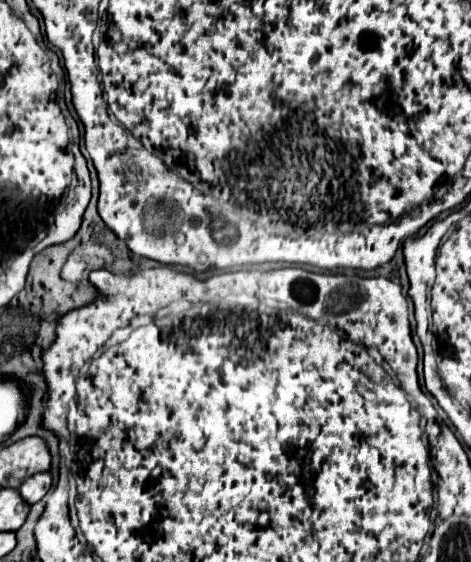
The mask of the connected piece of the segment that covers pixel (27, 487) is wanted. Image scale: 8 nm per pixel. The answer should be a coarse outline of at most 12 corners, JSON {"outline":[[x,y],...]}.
{"outline":[[49,470],[29,476],[19,486],[21,496],[35,504],[49,492]]}

